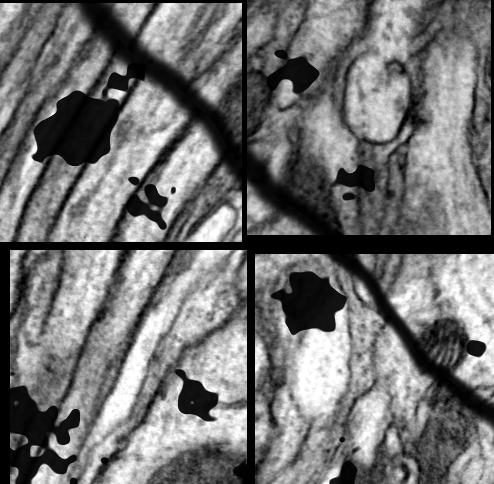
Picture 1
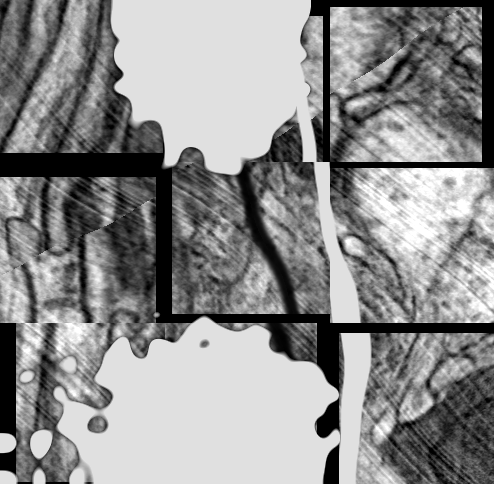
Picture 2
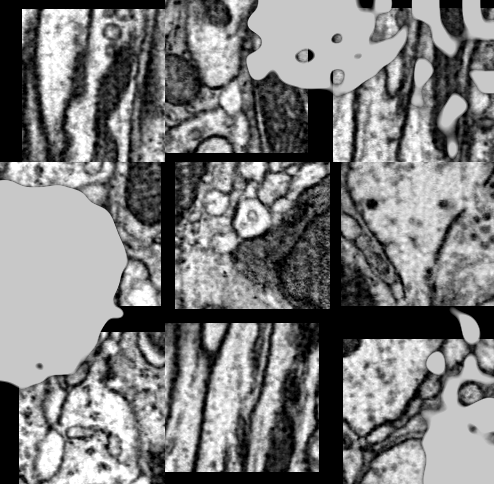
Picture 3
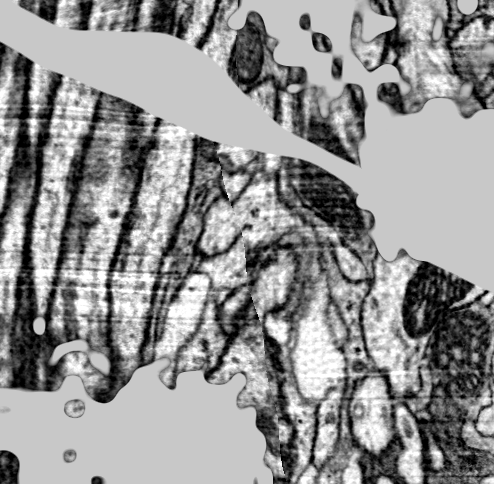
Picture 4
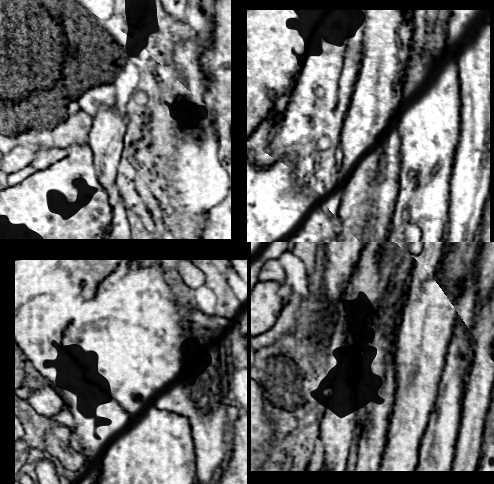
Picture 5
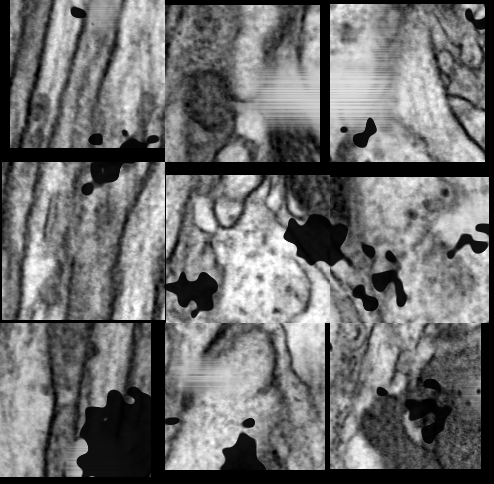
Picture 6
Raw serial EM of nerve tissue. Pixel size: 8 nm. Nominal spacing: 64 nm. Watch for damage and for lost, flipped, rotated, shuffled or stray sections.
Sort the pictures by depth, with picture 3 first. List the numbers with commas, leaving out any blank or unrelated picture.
3, 2, 5, 6, 1, 4

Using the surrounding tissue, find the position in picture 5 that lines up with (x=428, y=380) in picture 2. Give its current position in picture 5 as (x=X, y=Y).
(x=91, y=127)

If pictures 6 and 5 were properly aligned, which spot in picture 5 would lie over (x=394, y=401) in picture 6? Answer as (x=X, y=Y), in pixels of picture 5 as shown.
(x=95, y=80)

